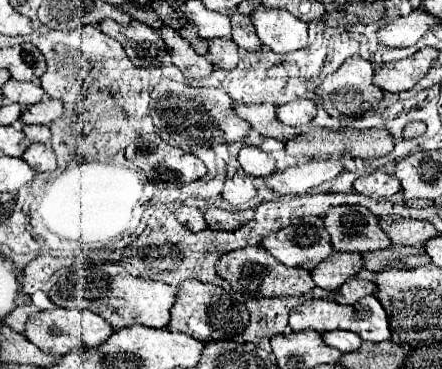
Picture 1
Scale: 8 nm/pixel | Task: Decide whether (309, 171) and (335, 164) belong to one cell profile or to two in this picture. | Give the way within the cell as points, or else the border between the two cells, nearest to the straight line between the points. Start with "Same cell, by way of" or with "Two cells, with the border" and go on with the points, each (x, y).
Same cell, by way of (322, 168)

